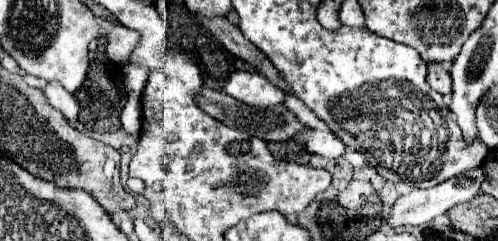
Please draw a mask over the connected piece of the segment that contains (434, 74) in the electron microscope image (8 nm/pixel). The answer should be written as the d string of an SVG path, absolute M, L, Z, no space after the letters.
M429 62L427 68L429 68L429 74L427 74L429 86L439 94L449 94L451 92L451 78L449 78L449 72L445 70L445 66L441 62Z

